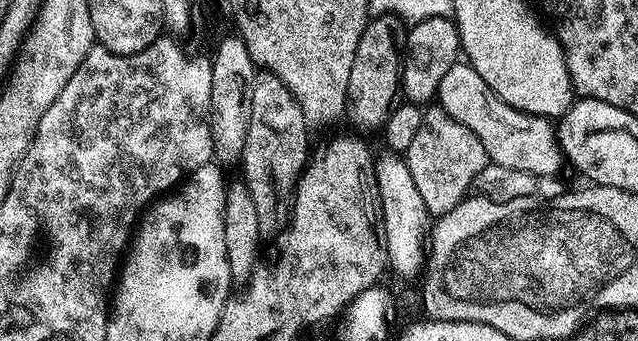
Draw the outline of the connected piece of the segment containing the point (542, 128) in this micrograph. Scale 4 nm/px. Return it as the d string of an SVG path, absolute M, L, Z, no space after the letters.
M459 62L444 74L438 87L437 107L447 112L460 126L466 126L480 138L489 163L508 166L508 170L524 170L537 176L558 176L564 157L558 146L556 128L545 116L529 116L517 112L508 102L500 99L494 91L476 74L469 62Z

